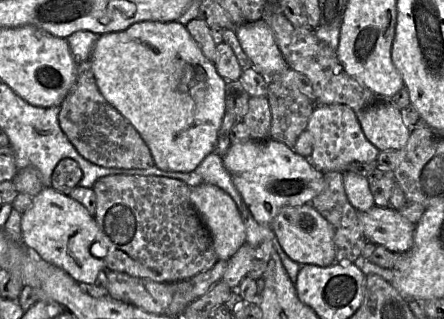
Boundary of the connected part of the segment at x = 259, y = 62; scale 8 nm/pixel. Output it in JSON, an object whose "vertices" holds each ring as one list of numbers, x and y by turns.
{"vertices":[[264,20,237,25,235,33,256,72,273,76,289,68]]}

